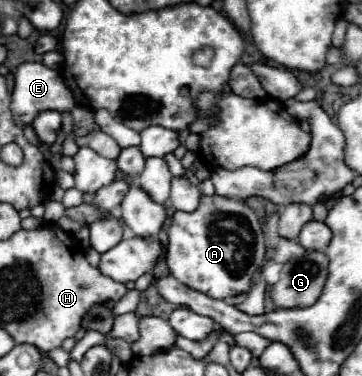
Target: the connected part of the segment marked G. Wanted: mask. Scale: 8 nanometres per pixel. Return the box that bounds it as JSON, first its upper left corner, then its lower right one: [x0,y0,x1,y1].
[270,251,328,309]

